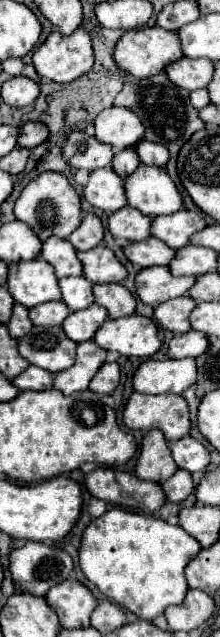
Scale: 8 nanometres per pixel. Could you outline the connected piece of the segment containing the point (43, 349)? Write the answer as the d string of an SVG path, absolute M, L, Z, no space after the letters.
M33 326L29 334L17 342L21 356L53 374L69 368L75 360L75 342L69 340L61 326Z

